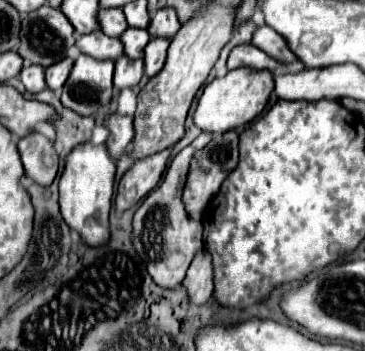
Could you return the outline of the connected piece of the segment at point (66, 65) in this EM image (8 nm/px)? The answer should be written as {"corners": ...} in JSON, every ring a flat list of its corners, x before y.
{"corners":[[64,58,60,62,54,62,54,66,46,68,46,84,50,90,58,92,64,86,64,82,72,70,72,64,74,64,72,58]]}

